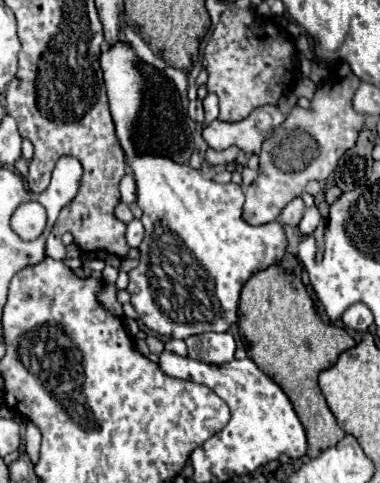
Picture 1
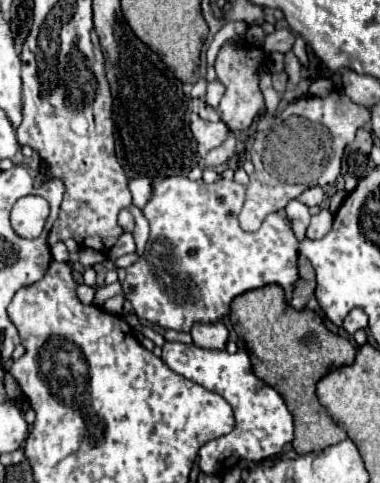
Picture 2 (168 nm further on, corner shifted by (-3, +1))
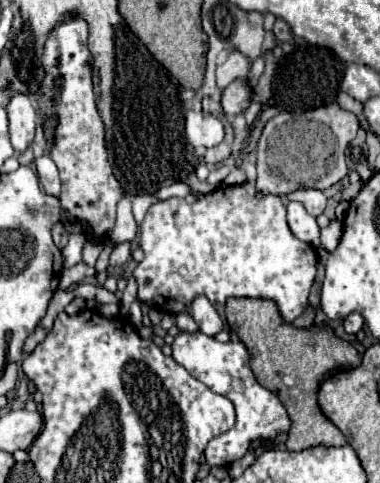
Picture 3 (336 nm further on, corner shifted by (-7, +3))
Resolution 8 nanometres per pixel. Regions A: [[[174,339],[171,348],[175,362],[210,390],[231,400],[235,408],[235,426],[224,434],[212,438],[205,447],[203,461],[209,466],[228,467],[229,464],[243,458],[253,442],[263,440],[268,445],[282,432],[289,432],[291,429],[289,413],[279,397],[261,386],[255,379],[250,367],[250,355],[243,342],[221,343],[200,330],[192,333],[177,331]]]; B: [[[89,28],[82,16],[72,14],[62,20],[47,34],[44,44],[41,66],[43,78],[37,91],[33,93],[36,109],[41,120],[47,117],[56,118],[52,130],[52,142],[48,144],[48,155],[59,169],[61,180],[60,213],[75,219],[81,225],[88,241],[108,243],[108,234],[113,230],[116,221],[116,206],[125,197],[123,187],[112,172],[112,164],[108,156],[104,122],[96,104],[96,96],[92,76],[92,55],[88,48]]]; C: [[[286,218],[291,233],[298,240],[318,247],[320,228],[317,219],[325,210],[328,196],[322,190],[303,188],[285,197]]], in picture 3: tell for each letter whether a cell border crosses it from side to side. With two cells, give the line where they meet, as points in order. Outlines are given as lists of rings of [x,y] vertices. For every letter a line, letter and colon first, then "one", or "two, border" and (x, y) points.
A: one
B: one
C: two, border (287, 201), (298, 201), (315, 217)

